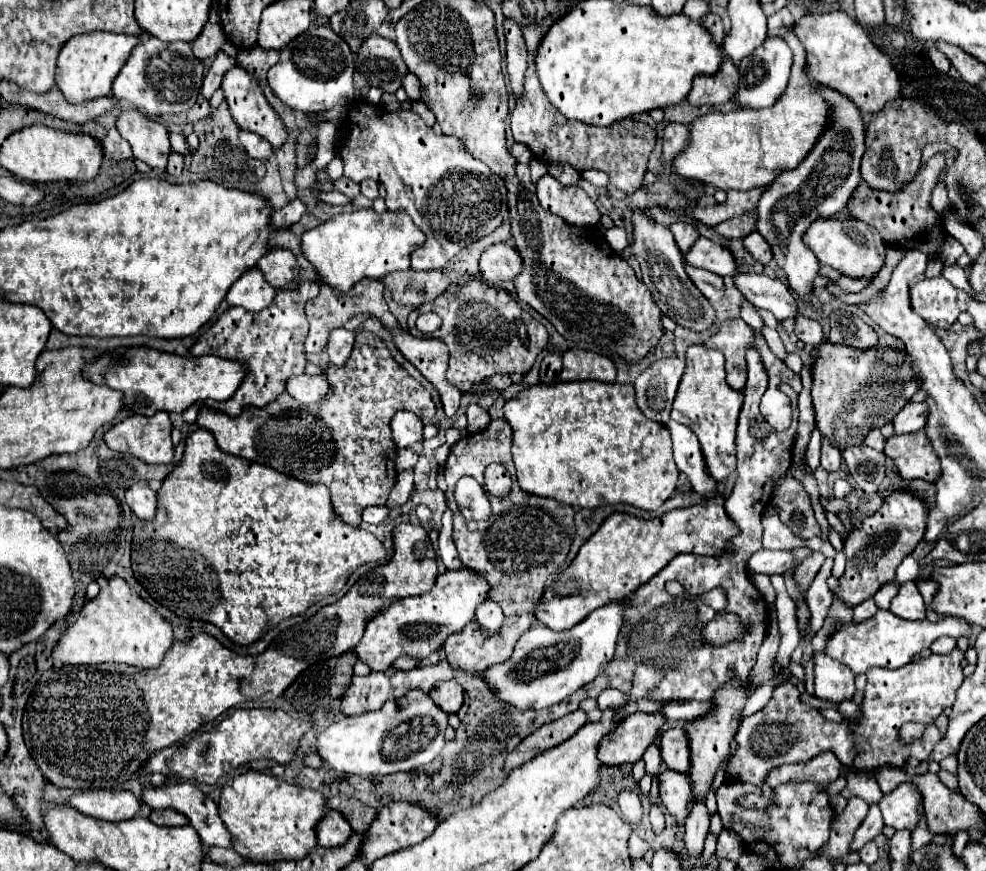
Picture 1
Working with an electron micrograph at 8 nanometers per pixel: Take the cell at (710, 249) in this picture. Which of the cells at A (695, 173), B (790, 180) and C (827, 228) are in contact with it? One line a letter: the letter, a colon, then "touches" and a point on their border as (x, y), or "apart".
A: apart
B: apart
C: apart

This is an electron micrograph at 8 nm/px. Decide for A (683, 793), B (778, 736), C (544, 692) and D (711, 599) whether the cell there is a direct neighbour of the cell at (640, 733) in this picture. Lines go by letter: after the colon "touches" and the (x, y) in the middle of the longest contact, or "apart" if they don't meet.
A: apart
B: apart
C: apart
D: apart

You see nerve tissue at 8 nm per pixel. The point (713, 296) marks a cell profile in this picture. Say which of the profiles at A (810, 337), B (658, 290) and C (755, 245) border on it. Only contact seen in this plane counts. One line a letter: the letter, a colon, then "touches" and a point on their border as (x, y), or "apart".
A: apart
B: touches (696, 286)
C: apart

